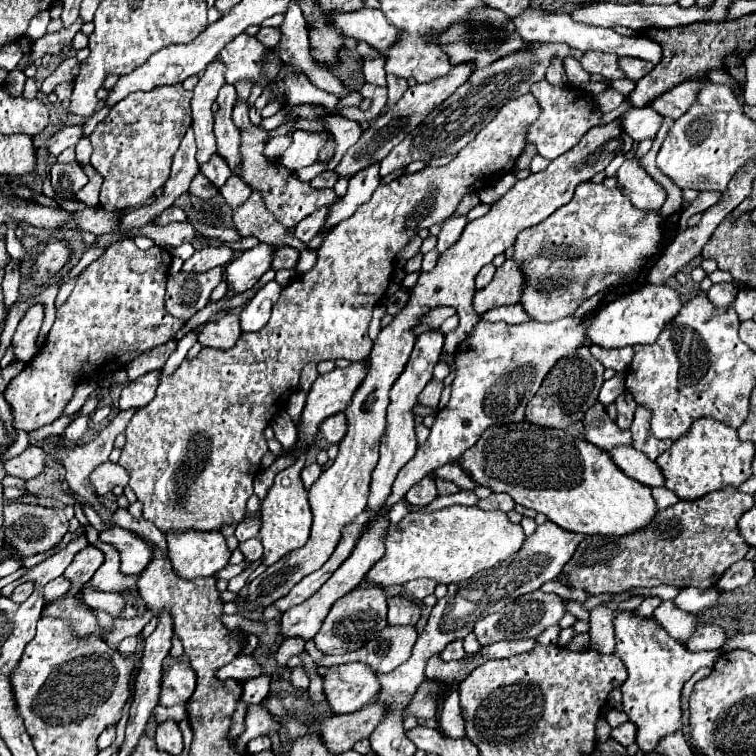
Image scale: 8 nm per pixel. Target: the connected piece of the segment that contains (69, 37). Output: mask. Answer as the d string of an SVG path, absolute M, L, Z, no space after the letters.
M77 17L77 21L75 21L71 27L61 29L61 31L57 31L57 33L47 33L47 35L43 35L41 39L37 39L37 41L33 43L33 49L31 49L31 59L43 57L45 53L61 53L63 47L73 41L75 33L81 31L81 25L83 25L83 21L81 21L81 17Z

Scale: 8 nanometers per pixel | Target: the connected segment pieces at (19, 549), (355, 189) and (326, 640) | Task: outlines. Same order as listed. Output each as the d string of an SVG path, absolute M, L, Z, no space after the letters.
M5 503L5 543L11 543L15 549L15 559L25 559L35 553L43 553L55 547L61 537L69 531L69 519L61 509L49 509L41 505L23 505L23 503Z
M373 163L361 171L357 171L351 181L345 197L333 207L333 213L329 215L329 221L325 223L325 229L331 229L333 225L341 223L347 219L361 203L367 203L373 195L373 191L379 187L381 177L379 177L379 163Z
M369 587L369 589L353 589L349 595L337 599L327 613L319 633L313 637L319 651L325 655L339 655L349 653L365 645L365 641L371 641L387 627L387 597L381 587Z

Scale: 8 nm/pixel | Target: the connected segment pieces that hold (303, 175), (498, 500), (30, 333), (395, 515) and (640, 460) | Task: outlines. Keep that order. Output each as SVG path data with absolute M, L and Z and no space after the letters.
M329 160L322 163L315 163L313 165L296 170L295 173L297 173L297 176L301 180L310 181L311 179L322 173L328 163Z
M493 493L491 497L483 499L481 503L477 503L481 509L501 509L501 511L513 511L515 509L515 501L509 493Z
M33 305L25 317L21 319L15 335L13 335L13 345L15 345L15 357L23 363L29 363L37 355L37 335L43 325L45 317L45 305Z
M399 501L392 506L389 511L390 522L398 525L399 522L408 514L408 509L403 501Z
M621 447L621 449L613 449L613 453L609 455L615 461L615 465L635 481L649 487L665 487L665 477L661 467L645 453L633 447Z

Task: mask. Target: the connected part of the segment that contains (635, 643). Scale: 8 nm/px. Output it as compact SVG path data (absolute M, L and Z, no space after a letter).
M615 611L613 617L613 627L615 627L615 651L625 667L627 667L627 681L621 685L623 691L623 709L629 715L629 721L637 725L637 745L641 751L649 753L657 747L659 739L681 729L681 689L691 675L703 667L713 667L715 661L719 659L719 651L689 651L685 649L685 643L673 639L655 619L651 617L641 617L635 615L635 611Z

